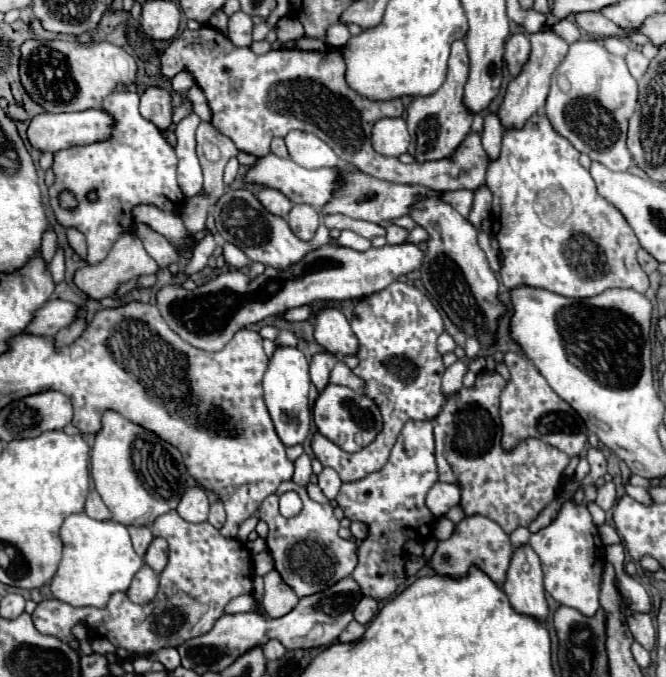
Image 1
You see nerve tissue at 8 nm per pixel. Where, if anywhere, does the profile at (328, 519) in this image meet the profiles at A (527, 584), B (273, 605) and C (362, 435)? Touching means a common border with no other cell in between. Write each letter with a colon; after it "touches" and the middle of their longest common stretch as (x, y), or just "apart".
A: apart
B: touches (286, 582)
C: apart

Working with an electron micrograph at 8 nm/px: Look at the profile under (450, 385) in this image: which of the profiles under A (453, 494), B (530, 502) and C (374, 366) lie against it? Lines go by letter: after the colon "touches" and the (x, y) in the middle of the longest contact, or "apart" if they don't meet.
A: apart
B: touches (455, 393)
C: touches (440, 384)

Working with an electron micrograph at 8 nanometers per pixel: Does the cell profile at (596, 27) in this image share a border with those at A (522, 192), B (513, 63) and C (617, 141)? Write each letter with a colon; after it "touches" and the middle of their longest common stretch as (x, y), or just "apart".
A: apart
B: apart
C: touches (594, 37)

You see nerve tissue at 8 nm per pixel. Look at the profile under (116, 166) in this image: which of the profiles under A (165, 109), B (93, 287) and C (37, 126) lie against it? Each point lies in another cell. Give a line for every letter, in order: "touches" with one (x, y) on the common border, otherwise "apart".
A: touches (146, 119)
B: touches (110, 249)
C: touches (93, 141)

